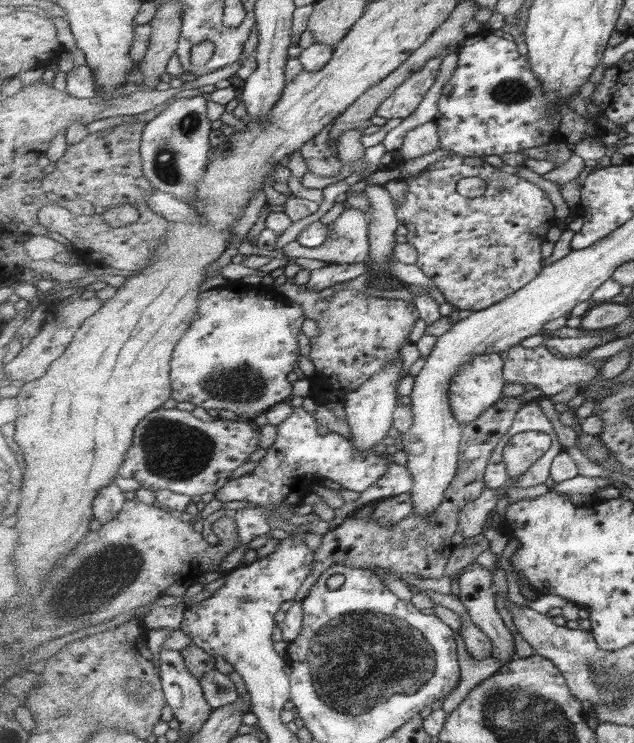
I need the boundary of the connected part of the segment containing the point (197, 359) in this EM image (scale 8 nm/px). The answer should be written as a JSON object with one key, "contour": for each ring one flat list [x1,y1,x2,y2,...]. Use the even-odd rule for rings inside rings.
{"contour":[[241,280,229,281,222,286,203,291,200,294,197,316,183,337,183,342,179,342,179,350,175,348,174,360,171,361,171,385,175,388,173,398,206,409,231,410,250,419,287,401,293,394,293,384,287,374,297,367,300,355,297,338,301,334,303,322,308,319,299,306,287,304,283,299,289,298,276,293,273,287,261,283,244,284]]}

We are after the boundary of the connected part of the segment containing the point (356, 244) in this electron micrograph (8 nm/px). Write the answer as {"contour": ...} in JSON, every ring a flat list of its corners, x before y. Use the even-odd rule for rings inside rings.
{"contour":[[347,208,334,221,332,235,321,246,311,248,303,246,298,240,292,240,282,248,287,257,311,258,311,260,322,260,331,265,366,263,370,258,370,234,367,213,356,208]]}

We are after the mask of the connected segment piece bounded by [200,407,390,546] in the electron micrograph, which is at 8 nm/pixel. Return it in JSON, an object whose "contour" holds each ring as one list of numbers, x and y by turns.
{"contour":[[295,408,291,416,277,426,277,435,274,444,267,449,265,458,259,462,251,473,247,473,237,479,231,479,219,492,216,499,221,502,231,500,244,500,255,504,257,507,243,507,239,510,227,510,220,508,202,519,203,538,209,544,217,546,219,538,213,532,211,524,215,520,228,516,234,518,238,528,240,545,249,544,251,540,259,538,261,534,270,537,271,524,267,521,265,512,271,511,274,515,284,520,289,520,303,502,303,498,311,493,311,486,321,484,322,479,331,479,339,483,343,488,361,493,374,486,378,480,390,470,389,460,385,460,377,452,359,453,355,445,346,436,338,432,330,431,321,435,317,432,318,421,305,408]]}

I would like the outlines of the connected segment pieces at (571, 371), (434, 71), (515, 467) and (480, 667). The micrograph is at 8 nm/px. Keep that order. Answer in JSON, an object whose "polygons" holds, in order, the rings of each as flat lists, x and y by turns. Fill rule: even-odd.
{"polygons":[[[517,345,506,352,504,359,504,376,507,383,539,388,542,394,549,397,563,392,569,386,586,388,591,385,593,378,599,376,599,372,601,372,601,362,589,364,589,360,580,357,557,358,553,352,540,345,535,348,523,348]],[[443,56,429,60,423,70,415,72,407,82,396,88,396,91,380,104,376,115,387,120,412,116,435,84,442,60]],[[529,431,513,435,503,452,503,462,507,474,515,482,549,452,552,448,552,436,541,431]],[[452,631,451,633,457,633,453,635,453,639,457,642,457,660,459,660,461,678,456,689,444,699,443,708,447,714,451,714,467,698,473,688,487,680,490,673,496,673,504,665,503,661,494,656,485,658,485,660,473,658,459,632]]]}

